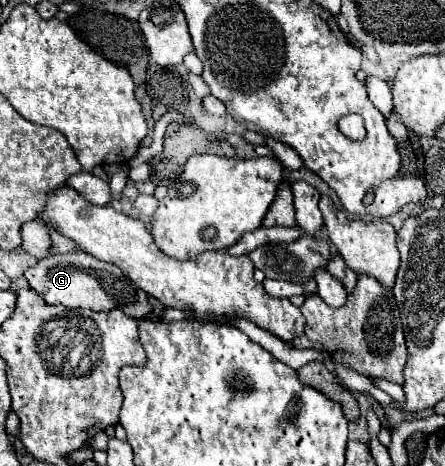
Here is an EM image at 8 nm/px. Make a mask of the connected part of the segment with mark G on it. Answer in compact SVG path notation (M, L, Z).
M84 250L52 254L40 260L26 270L26 280L30 288L42 294L48 304L62 304L66 308L90 308L96 312L122 308L130 318L142 318L152 312L146 292L134 286L134 282L126 278L118 266L102 262Z

